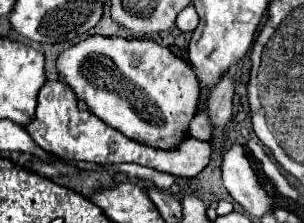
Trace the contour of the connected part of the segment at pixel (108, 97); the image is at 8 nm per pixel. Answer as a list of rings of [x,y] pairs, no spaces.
[[[94,35],[60,53],[58,69],[64,81],[76,91],[76,97],[82,99],[96,117],[124,133],[128,139],[134,139],[142,145],[150,145],[154,149],[170,151],[176,149],[188,137],[188,123],[198,111],[200,83],[192,67],[180,57],[176,57],[168,47],[162,47],[152,39]]]

